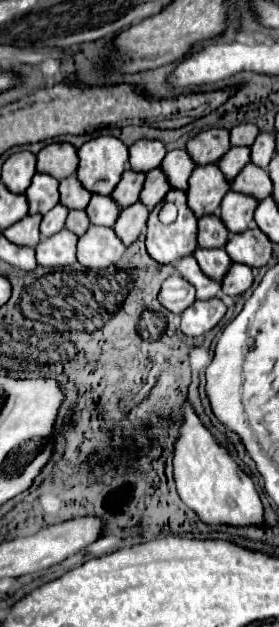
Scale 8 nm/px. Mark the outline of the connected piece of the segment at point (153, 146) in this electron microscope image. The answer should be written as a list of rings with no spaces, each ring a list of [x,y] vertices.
[[[138,140],[130,146],[130,168],[134,172],[150,172],[160,166],[166,148],[158,140]]]

